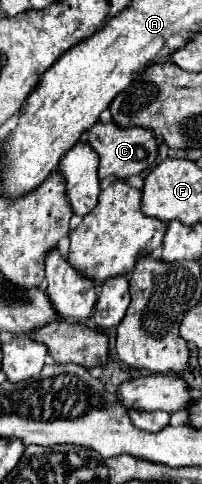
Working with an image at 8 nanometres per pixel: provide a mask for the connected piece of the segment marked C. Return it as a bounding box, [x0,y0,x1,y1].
[84,123,158,179]

